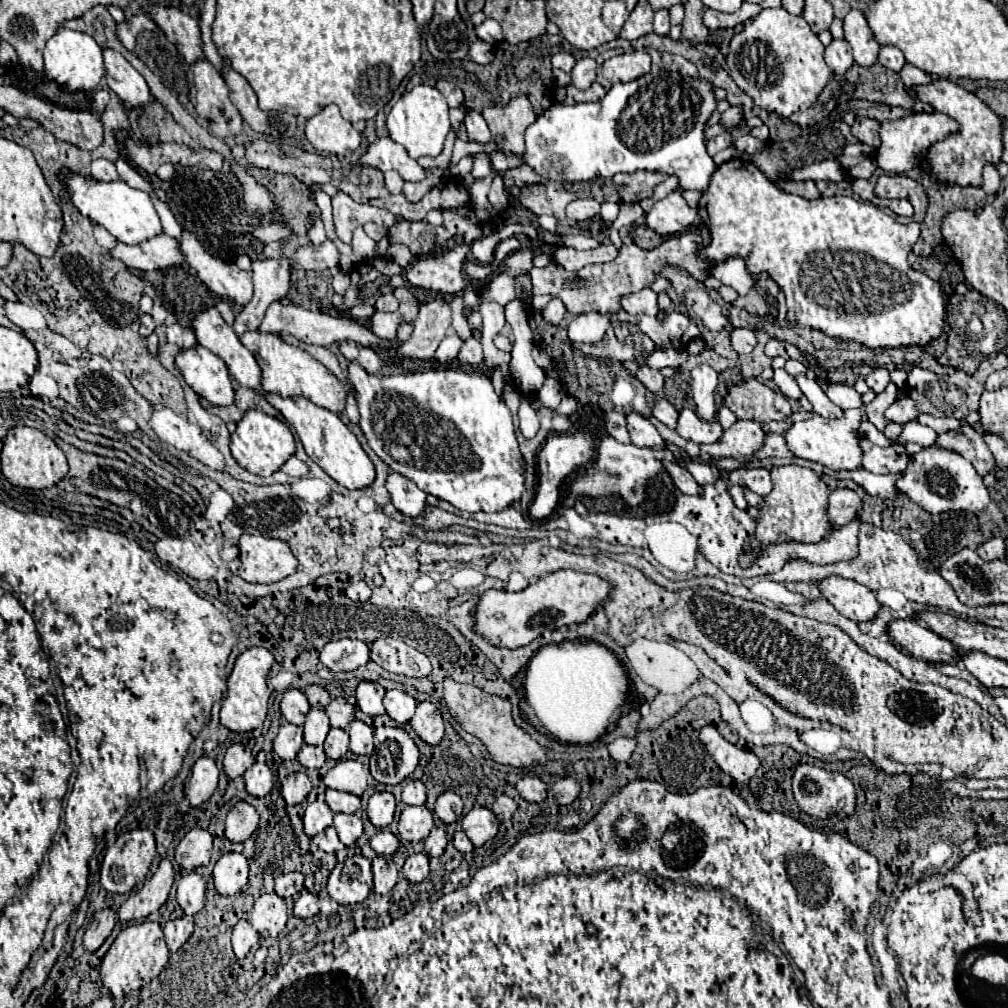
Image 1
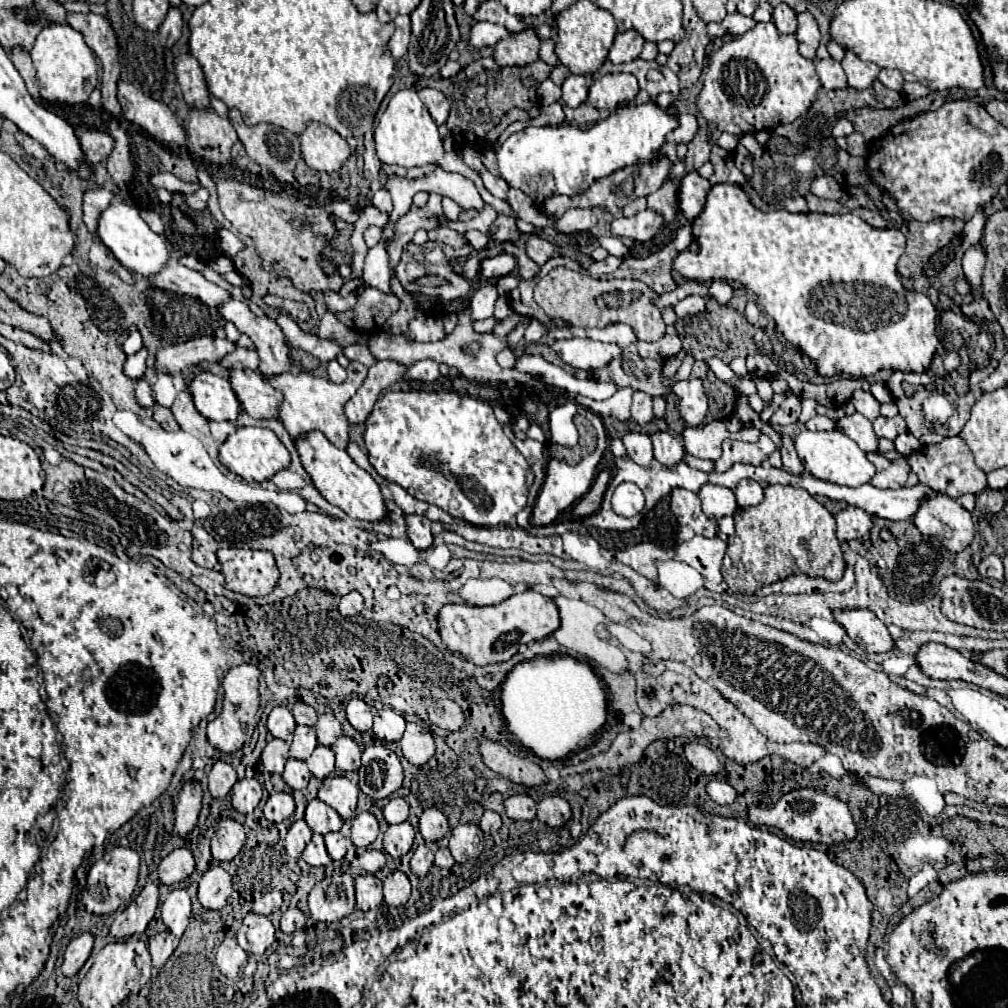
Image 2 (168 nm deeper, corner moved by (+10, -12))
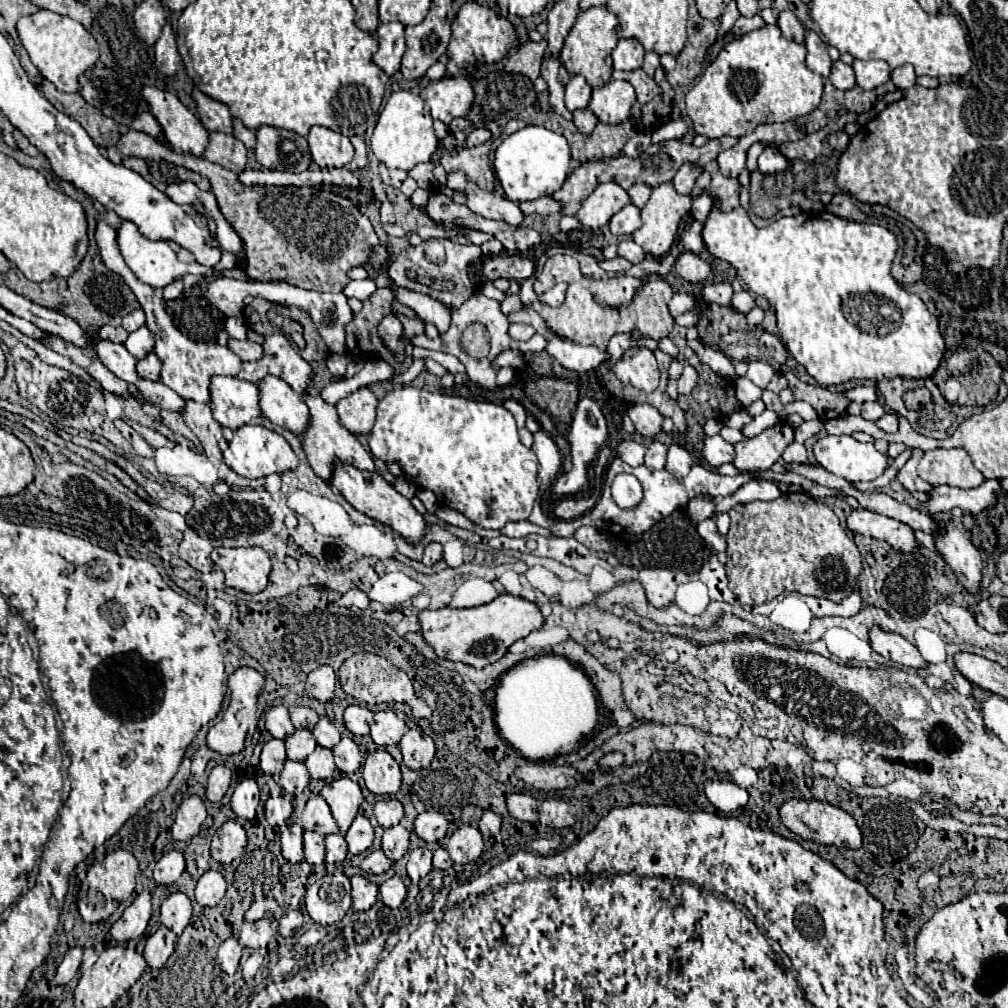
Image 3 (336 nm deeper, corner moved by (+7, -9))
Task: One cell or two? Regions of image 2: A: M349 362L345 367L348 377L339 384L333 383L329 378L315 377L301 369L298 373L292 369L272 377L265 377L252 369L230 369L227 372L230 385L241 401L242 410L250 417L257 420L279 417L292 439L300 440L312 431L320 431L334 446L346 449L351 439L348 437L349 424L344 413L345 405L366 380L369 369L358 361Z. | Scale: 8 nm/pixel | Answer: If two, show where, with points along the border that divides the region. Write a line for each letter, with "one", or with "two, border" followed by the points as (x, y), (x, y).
A: two, border (265, 377), (282, 393), (278, 410), (279, 416)

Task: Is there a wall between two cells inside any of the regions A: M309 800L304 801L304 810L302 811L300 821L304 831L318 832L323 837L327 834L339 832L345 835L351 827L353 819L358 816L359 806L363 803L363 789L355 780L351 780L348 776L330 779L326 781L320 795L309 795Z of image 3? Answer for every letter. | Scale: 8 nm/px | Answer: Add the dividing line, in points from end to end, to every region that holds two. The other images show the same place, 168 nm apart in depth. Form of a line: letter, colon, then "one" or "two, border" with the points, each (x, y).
A: two, border (319, 795), (328, 805), (339, 831)

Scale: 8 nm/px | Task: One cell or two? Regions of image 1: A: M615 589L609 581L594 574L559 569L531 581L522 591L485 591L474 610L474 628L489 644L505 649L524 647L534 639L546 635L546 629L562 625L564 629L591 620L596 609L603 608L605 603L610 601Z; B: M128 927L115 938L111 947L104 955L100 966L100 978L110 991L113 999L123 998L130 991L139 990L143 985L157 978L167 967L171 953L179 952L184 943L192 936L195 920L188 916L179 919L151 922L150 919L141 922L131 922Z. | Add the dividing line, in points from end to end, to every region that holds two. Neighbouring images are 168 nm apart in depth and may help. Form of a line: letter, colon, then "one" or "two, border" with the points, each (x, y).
A: one
B: two, border (162, 923), (165, 944), (171, 952)

